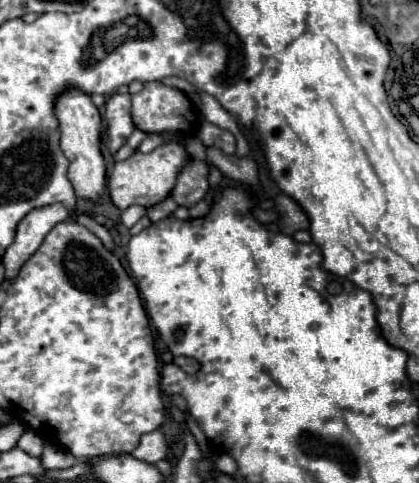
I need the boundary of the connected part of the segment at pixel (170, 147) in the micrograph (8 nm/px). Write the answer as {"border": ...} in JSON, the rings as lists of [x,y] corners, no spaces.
{"border":[[[168,142],[148,154],[142,154],[136,150],[126,160],[116,162],[112,176],[108,178],[108,190],[110,190],[112,202],[120,210],[126,210],[132,204],[150,208],[150,206],[162,202],[172,192],[172,186],[176,184],[176,176],[178,176],[180,168],[188,162],[188,158],[190,158],[188,152],[178,142]]]}

